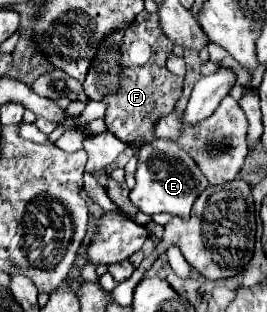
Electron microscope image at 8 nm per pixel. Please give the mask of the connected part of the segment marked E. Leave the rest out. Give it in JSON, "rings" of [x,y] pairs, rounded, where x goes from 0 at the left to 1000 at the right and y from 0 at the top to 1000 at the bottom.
{"rings":[[[581,442],[573,455],[521,468],[521,526],[506,545],[506,603],[483,622],[483,641],[536,679],[536,686],[596,686],[625,679],[648,692],[700,699],[730,635],[783,596],[775,571],[745,551],[745,532],[715,500],[670,474],[648,449]]]}

